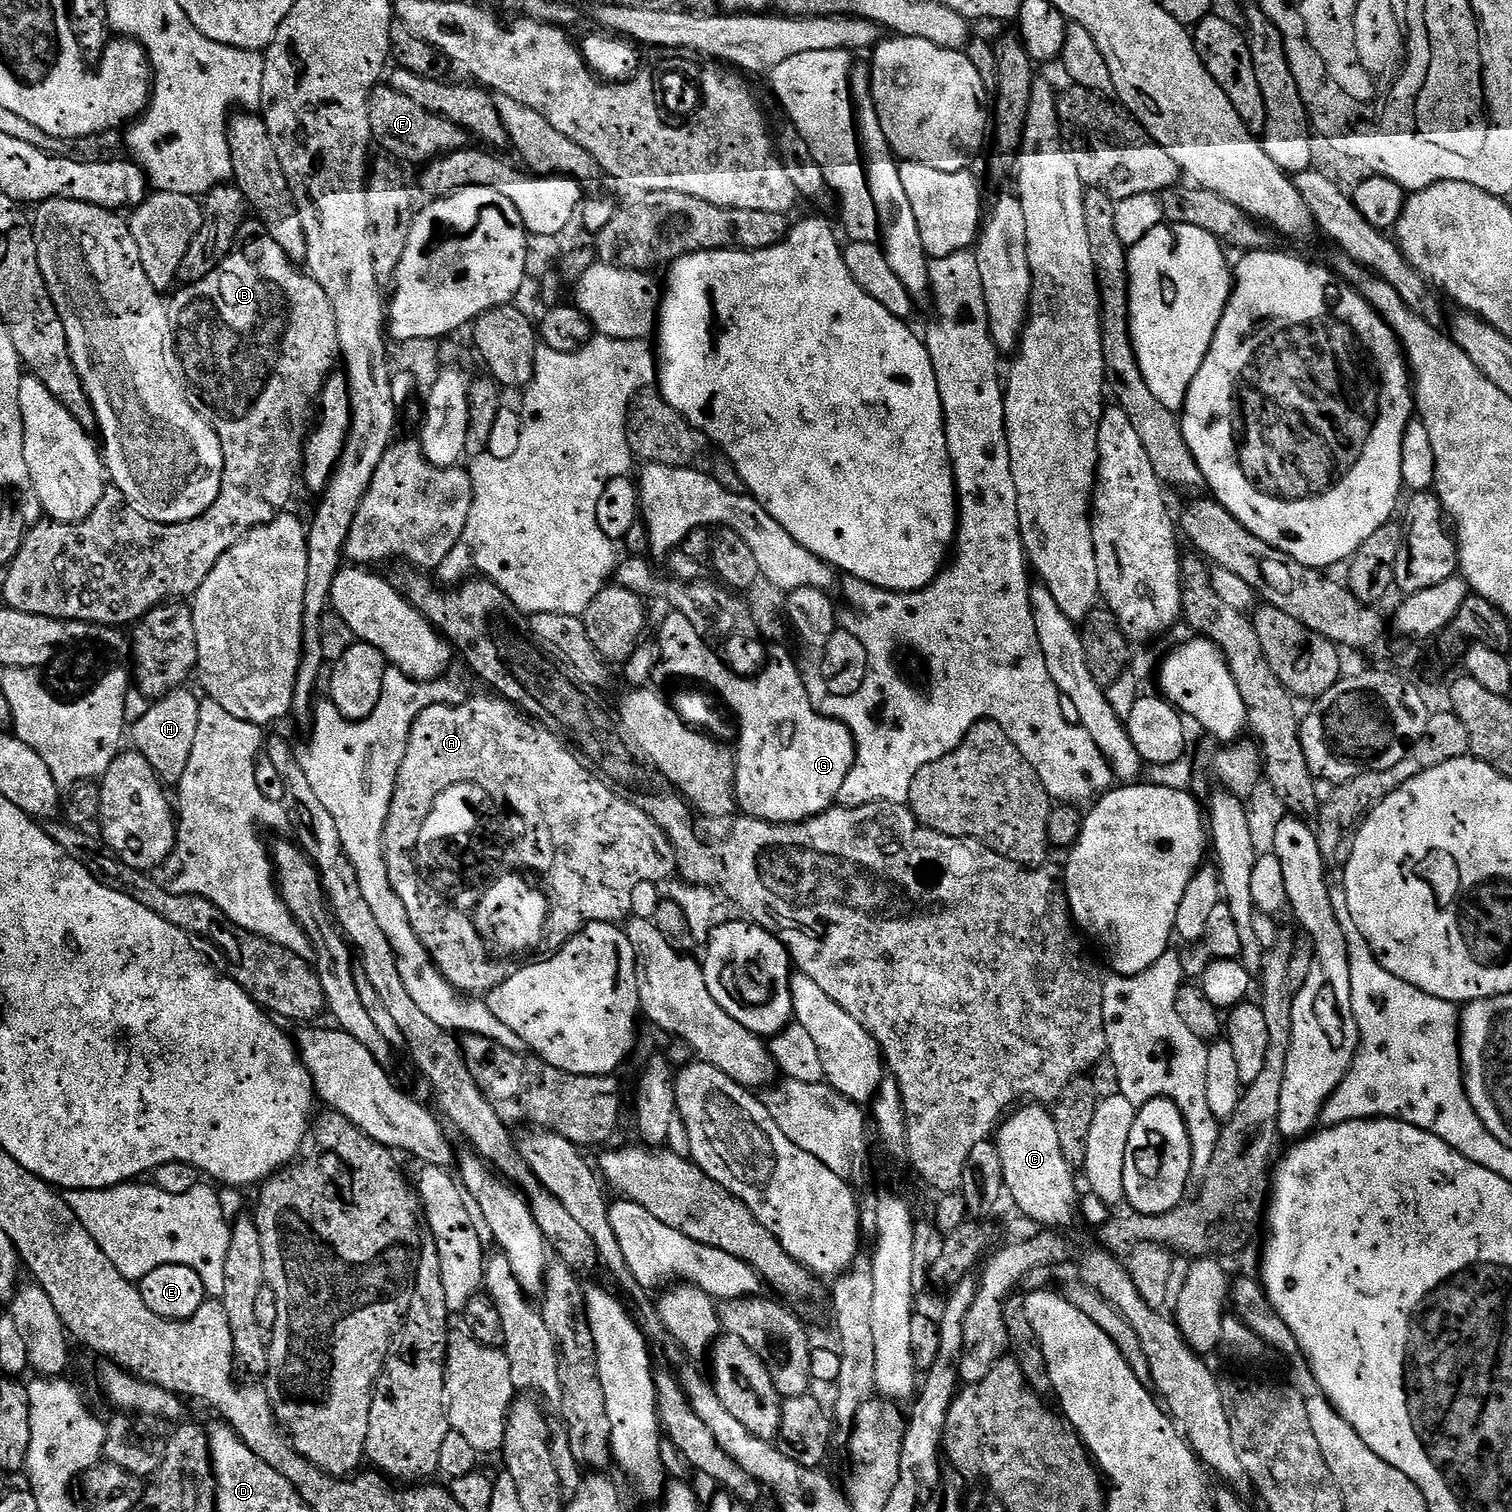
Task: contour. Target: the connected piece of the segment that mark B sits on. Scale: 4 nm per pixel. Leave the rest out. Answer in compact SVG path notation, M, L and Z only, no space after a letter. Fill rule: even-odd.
M248 218L238 230L232 253L215 270L206 274L206 278L193 284L183 285L179 289L181 292L168 304L168 317L172 323L179 371L194 397L197 412L215 430L222 442L222 454L224 455L222 486L214 506L210 506L208 512L204 512L193 520L187 520L181 524L160 524L157 520L148 519L140 509L133 508L128 499L116 487L105 487L102 502L98 502L95 510L86 519L79 520L77 524L63 524L61 520L44 518L39 524L29 527L28 534L22 542L22 550L18 550L18 558L14 558L14 562L6 572L8 577L4 580L3 603L7 607L19 612L29 612L35 616L49 616L55 620L80 620L89 626L95 626L95 624L100 624L99 626L135 625L148 612L161 607L173 598L195 596L196 591L202 586L202 582L206 582L206 574L210 574L210 570L214 570L218 558L222 558L222 554L226 554L226 550L230 550L236 543L244 539L247 532L263 524L268 524L275 516L281 515L287 509L284 507L291 502L292 491L295 490L296 484L298 488L298 473L304 463L304 445L310 432L308 415L311 414L312 408L314 412L314 401L323 393L324 381L335 369L332 367L335 364L337 367L340 356L338 330L334 322L334 310L330 306L330 298L326 294L326 290L322 290L322 286L318 286L316 280L303 271L298 272L296 268L297 265L285 254L282 246L278 246L278 242L274 242L274 238L270 238L270 234L266 234L266 226L262 226L260 221L255 218Z

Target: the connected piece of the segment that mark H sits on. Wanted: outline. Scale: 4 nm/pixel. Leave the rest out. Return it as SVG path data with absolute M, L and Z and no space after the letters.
M179 690L169 693L155 702L150 703L148 711L143 715L142 720L137 724L131 725L130 740L134 743L135 751L142 753L146 758L146 762L150 762L150 766L154 766L156 775L161 781L179 782L182 774L186 774L186 762L190 762L190 750L194 747L194 738L198 735L198 710L200 709L201 697L195 696L187 690Z

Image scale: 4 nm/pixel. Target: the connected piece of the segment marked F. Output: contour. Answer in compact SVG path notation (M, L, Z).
M380 84L372 91L370 106L370 126L373 141L384 148L389 157L406 164L426 164L458 149L467 147L470 137L463 128L442 116L436 116L418 106L405 95L398 94L391 85Z

